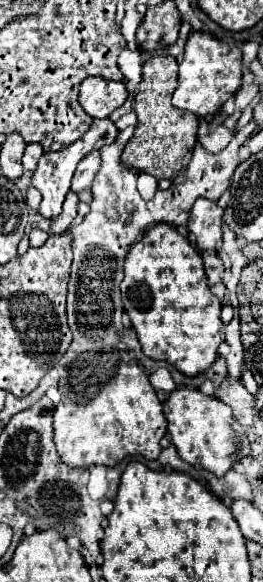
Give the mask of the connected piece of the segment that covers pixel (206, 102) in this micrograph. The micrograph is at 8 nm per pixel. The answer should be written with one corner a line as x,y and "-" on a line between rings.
191,33
185,45
183,61
179,63
179,85
173,93
173,105
199,117
215,115
221,111
223,103
241,87
241,67
241,49
237,45
229,47
227,43
207,33

